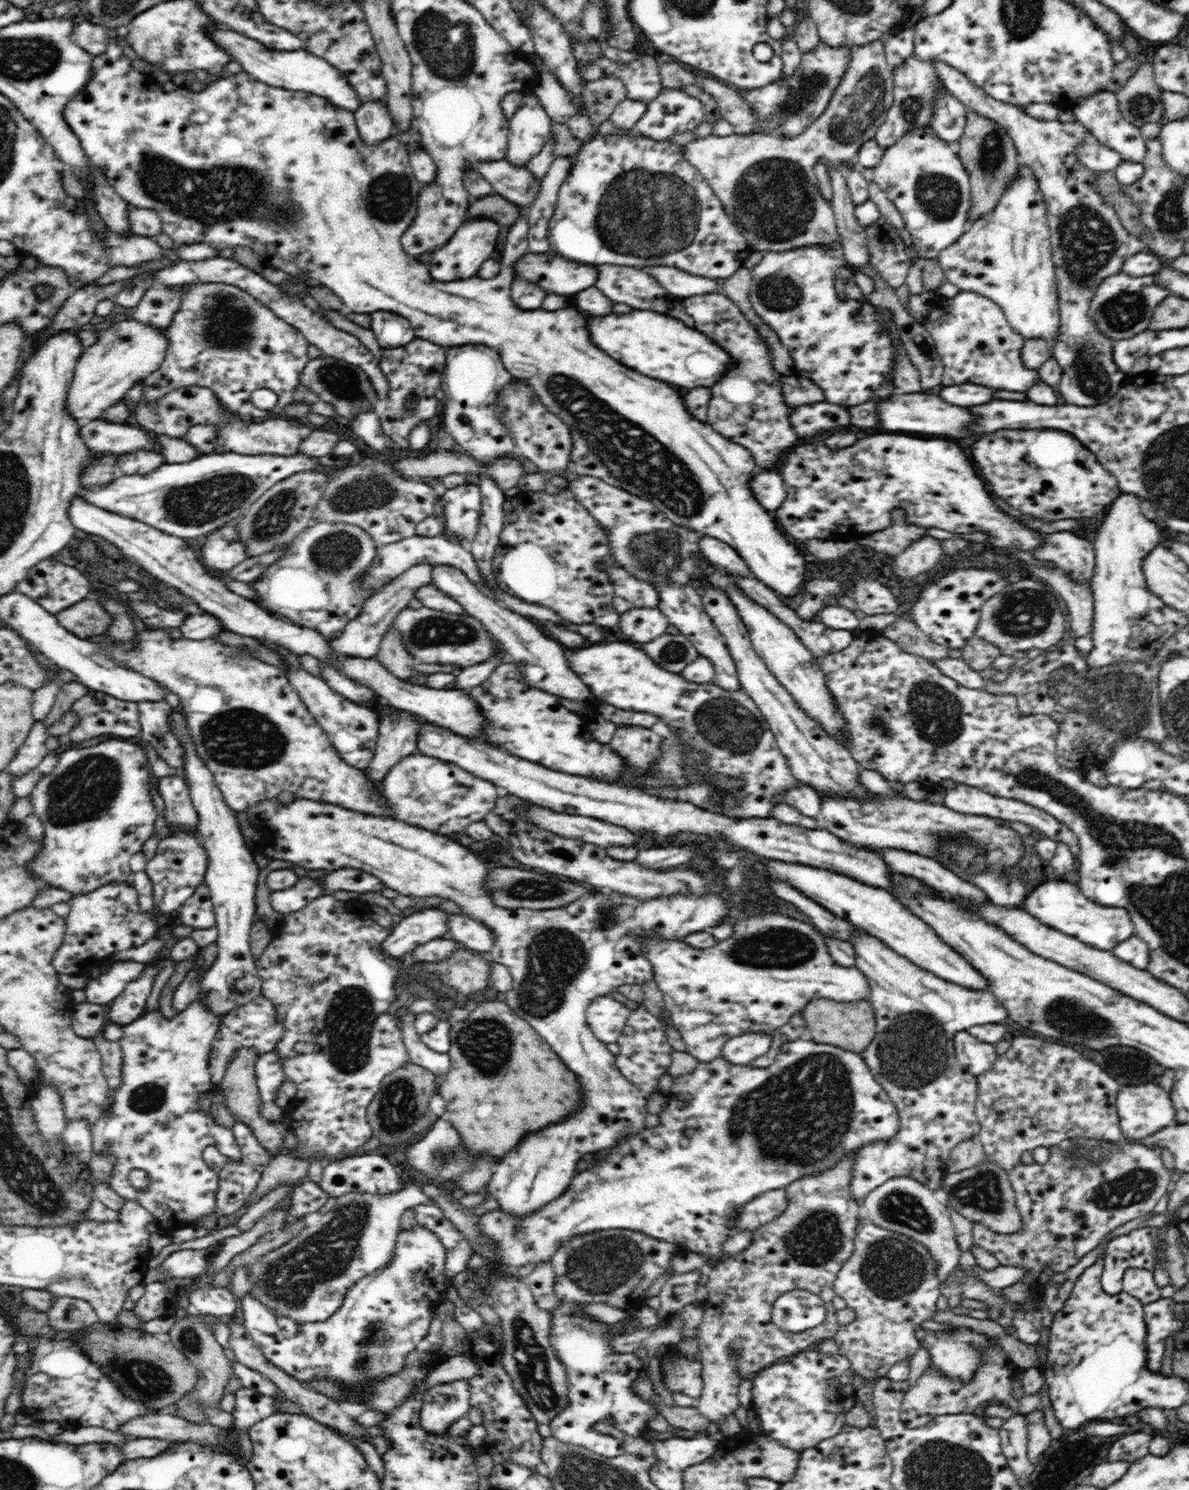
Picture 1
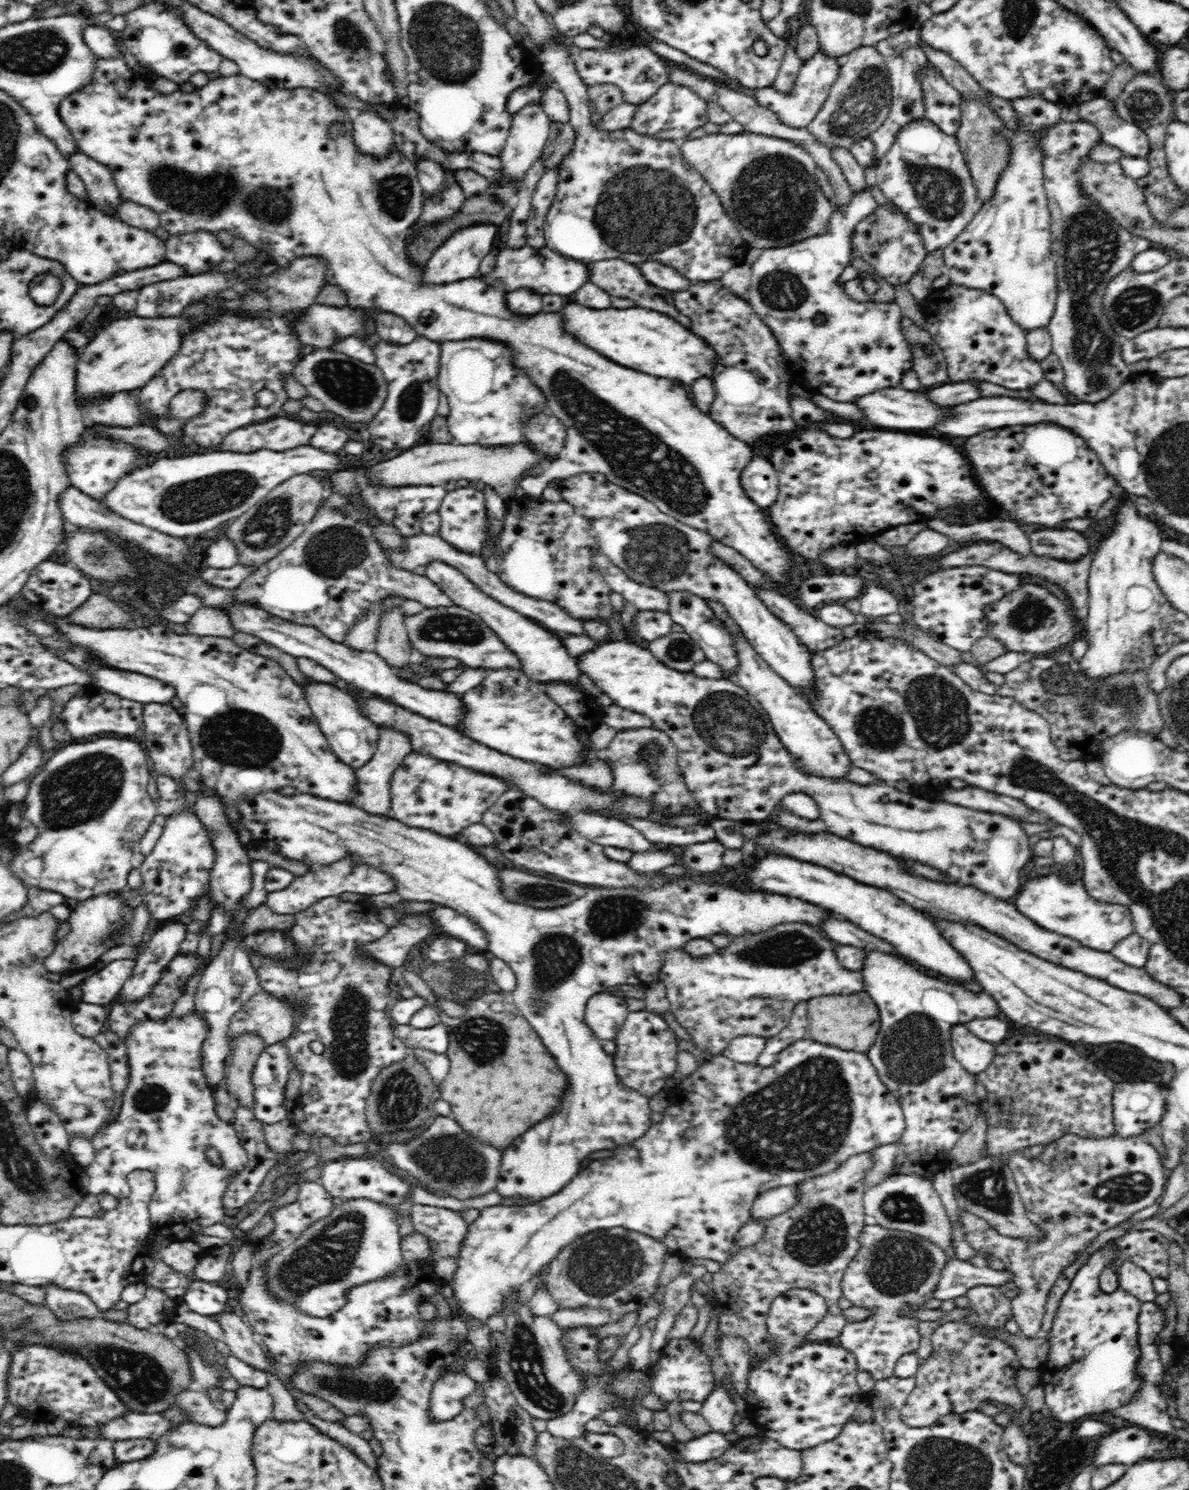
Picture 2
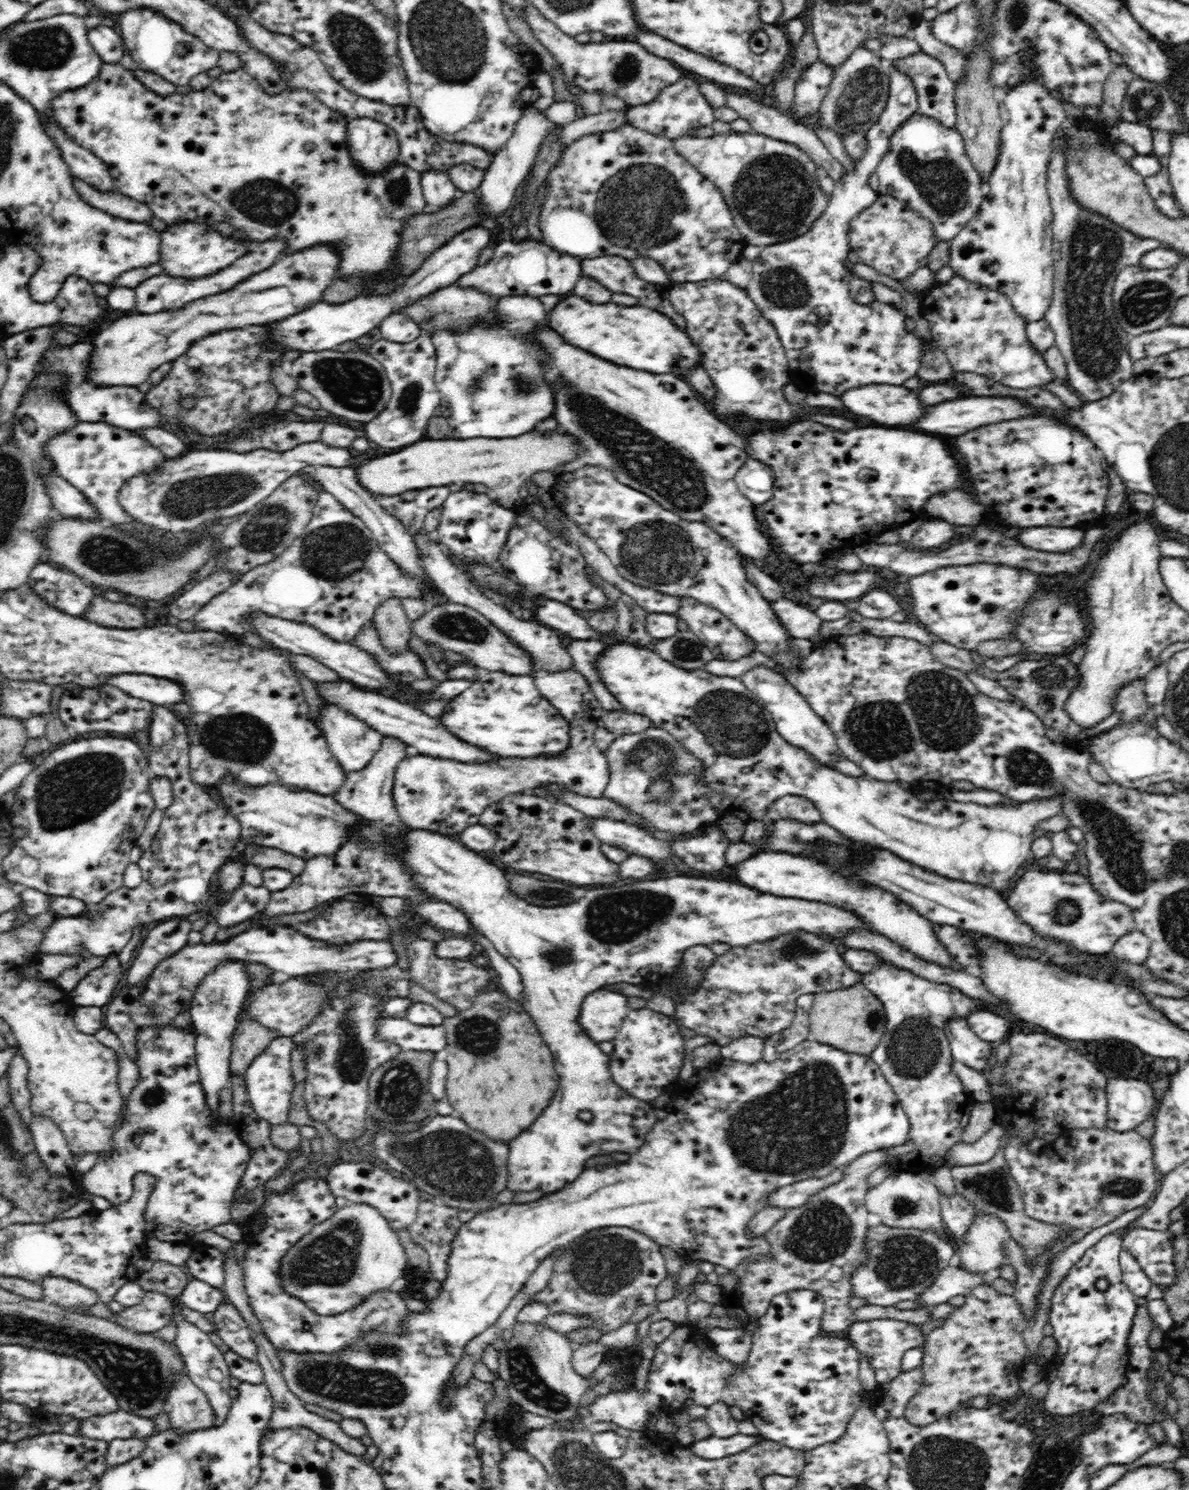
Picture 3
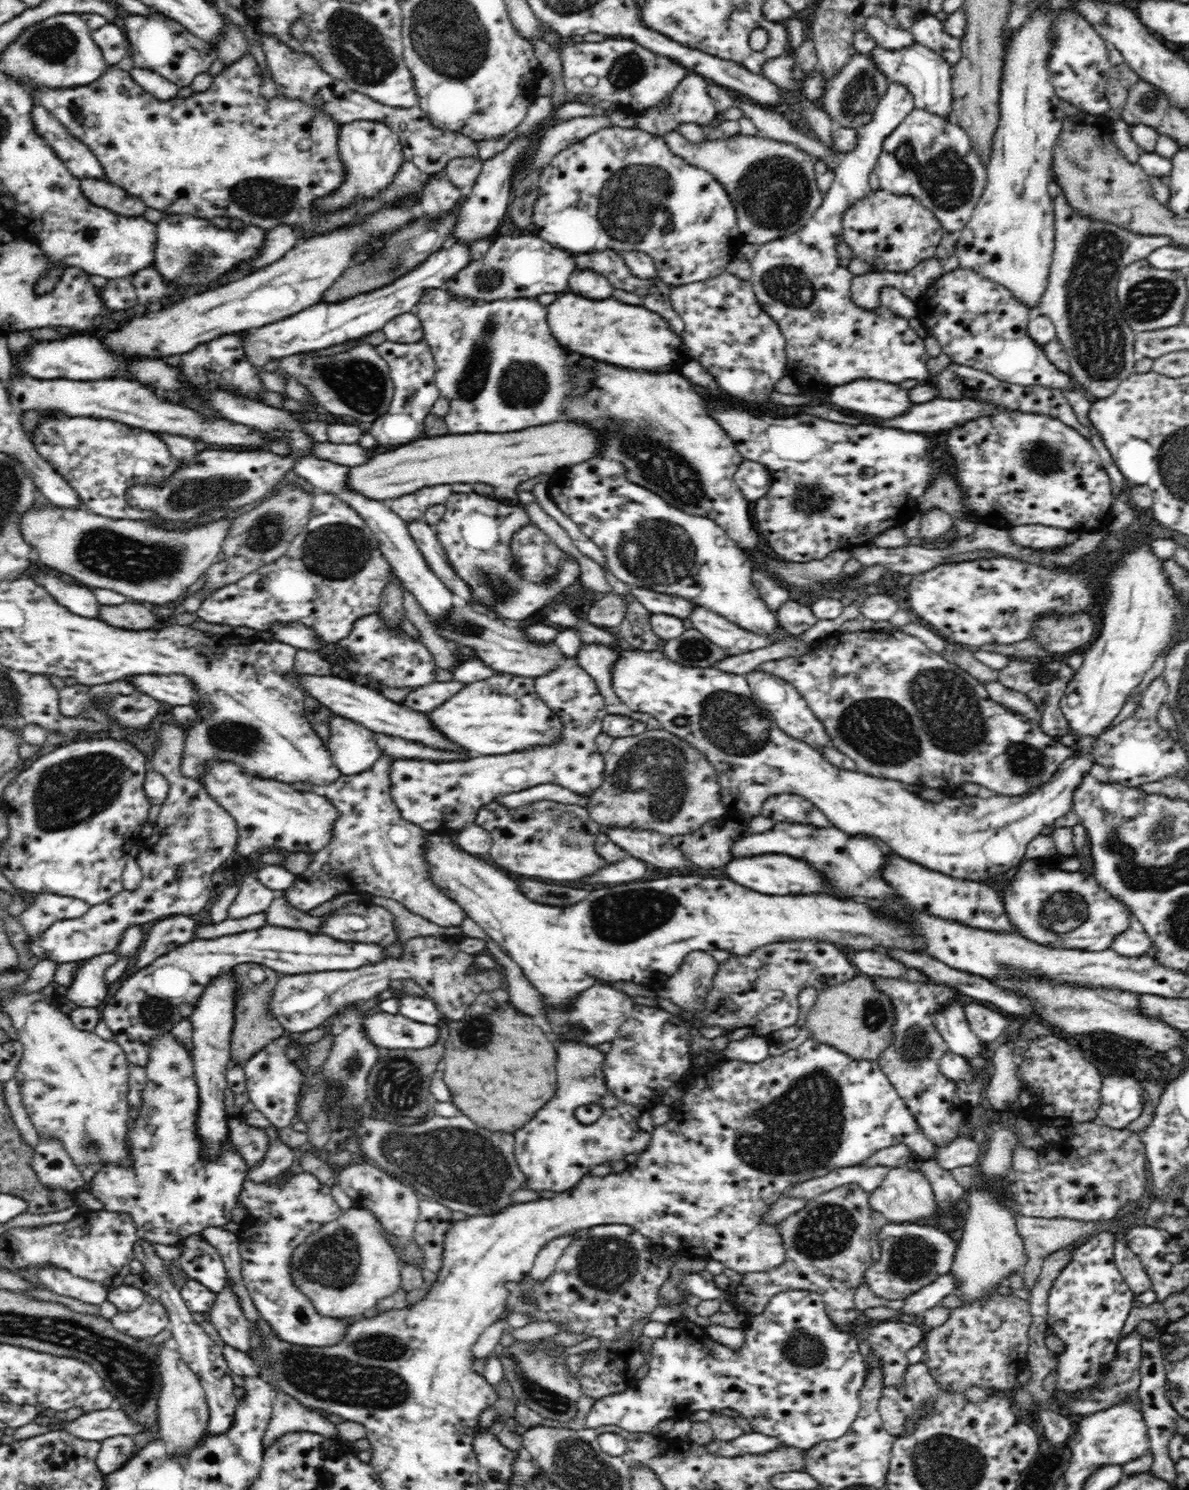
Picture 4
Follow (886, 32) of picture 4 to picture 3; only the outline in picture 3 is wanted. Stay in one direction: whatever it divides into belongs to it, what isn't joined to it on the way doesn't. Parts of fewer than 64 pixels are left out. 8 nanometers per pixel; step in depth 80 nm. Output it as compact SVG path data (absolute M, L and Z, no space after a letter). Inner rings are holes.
M884 35L879 38L881 50L878 55L886 63L889 74L889 97L884 112L878 122L865 132L868 143L867 151L860 160L855 160L855 169L845 173L837 182L829 197L826 212L820 220L816 220L810 231L794 237L789 241L772 243L763 247L758 258L752 261L752 278L746 288L746 294L756 303L756 307L768 322L774 325L780 342L784 347L789 365L790 382L806 393L825 392L841 398L848 389L858 389L866 385L894 385L900 386L908 378L917 376L920 358L922 358L922 341L914 333L906 329L907 316L893 304L874 302L860 304L850 294L848 282L854 274L848 271L846 263L853 259L849 245L849 230L851 222L862 212L870 208L878 197L878 192L868 185L868 176L874 173L876 166L890 148L891 136L913 114L919 112L919 99L916 87L908 75L900 71L897 62L900 59L922 53L920 45L914 38L893 37Z

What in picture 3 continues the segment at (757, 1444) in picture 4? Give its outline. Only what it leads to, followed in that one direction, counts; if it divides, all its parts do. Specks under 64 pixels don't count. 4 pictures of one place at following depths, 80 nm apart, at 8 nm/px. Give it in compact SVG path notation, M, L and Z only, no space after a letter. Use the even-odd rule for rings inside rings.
M740 1433L729 1438L710 1436L700 1441L694 1441L688 1448L693 1456L716 1460L746 1451L762 1440L764 1439L759 1436L743 1436Z

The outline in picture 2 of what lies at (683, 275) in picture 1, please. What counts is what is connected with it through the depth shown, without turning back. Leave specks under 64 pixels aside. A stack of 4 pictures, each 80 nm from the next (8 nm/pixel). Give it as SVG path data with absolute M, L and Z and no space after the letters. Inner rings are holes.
M660 260L646 261L637 266L648 282L670 292L688 290L697 281L682 276L675 268L664 265Z

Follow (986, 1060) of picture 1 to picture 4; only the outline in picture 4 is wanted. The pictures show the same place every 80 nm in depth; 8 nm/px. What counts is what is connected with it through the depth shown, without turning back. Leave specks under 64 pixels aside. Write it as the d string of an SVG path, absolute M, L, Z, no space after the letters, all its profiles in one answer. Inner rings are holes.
M958 1003L948 1005L943 1011L935 1016L936 1031L944 1037L944 1041L948 1044L952 1053L964 1058L965 1062L978 1058L986 1052L986 1045L976 1037L969 1027L969 1022L965 1017L965 1010Z

